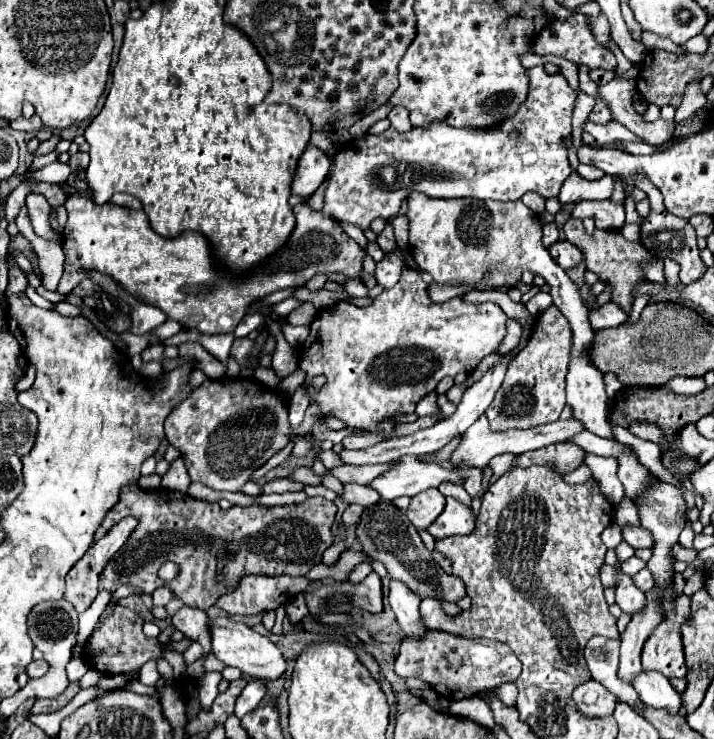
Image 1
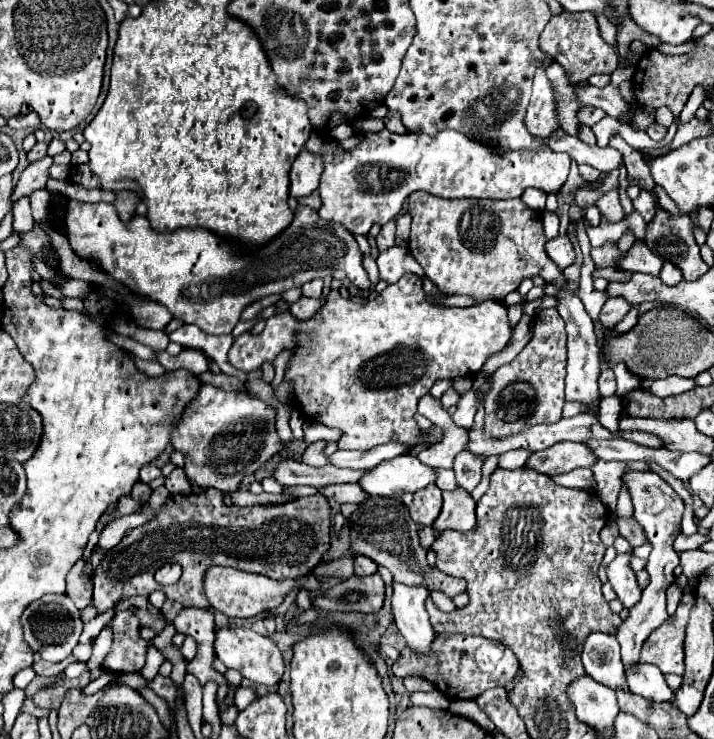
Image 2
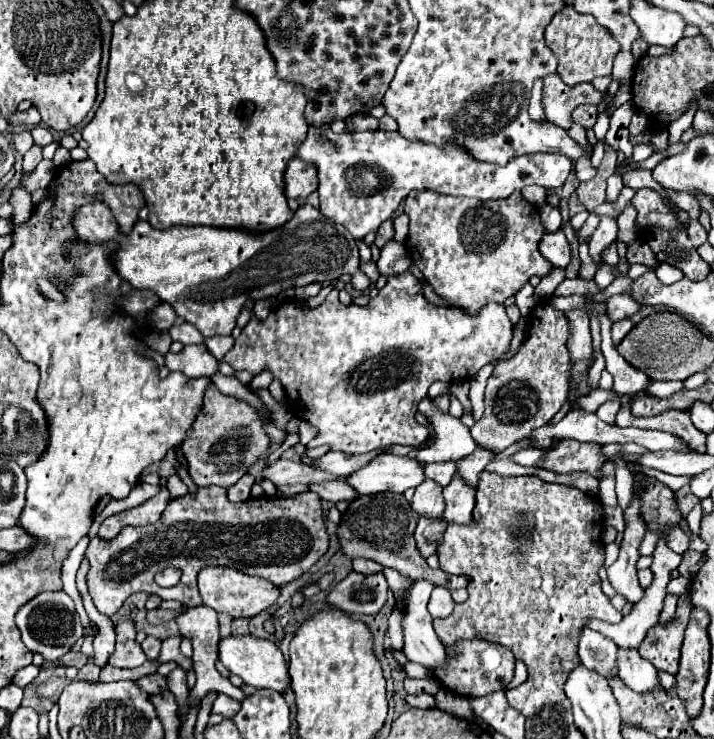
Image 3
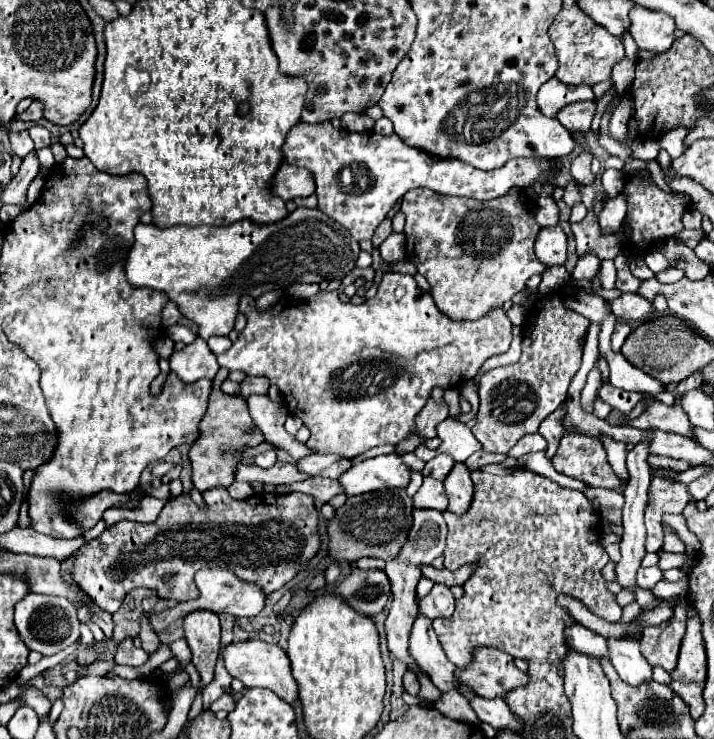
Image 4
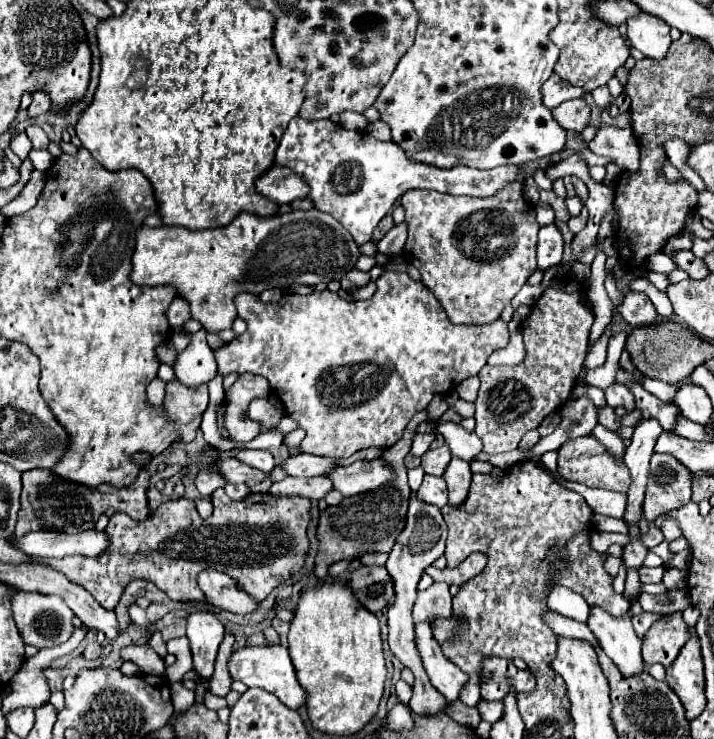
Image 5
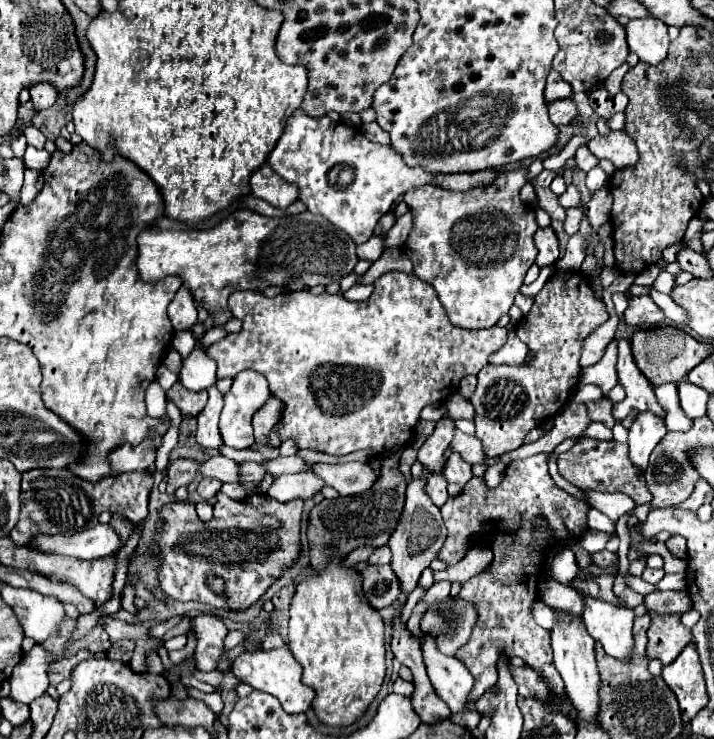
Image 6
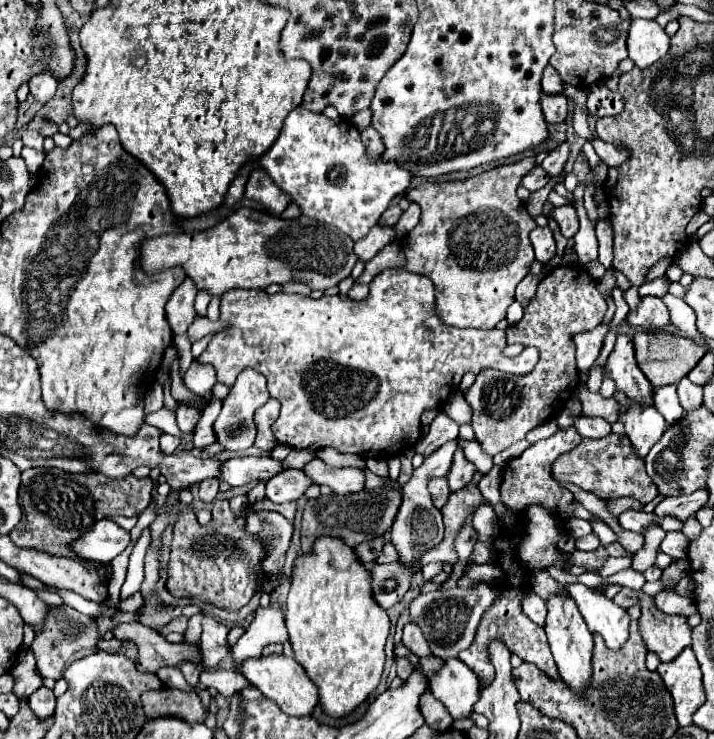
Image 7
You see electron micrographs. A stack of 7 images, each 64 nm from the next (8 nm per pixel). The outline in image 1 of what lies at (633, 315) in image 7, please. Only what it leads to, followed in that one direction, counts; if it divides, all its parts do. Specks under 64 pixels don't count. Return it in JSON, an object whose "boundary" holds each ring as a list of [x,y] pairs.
{"boundary":[[[608,302],[608,304],[592,310],[592,312],[588,314],[588,320],[590,320],[592,330],[598,332],[598,330],[602,330],[602,328],[614,328],[614,326],[624,324],[624,322],[628,320],[628,316],[626,316],[616,304]]]}

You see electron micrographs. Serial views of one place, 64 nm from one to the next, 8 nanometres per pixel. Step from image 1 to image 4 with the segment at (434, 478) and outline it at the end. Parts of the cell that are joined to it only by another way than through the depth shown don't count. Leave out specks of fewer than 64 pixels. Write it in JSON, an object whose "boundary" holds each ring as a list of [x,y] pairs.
{"boundary":[[[388,454],[354,464],[354,468],[340,476],[340,484],[348,496],[354,496],[382,488],[406,488],[410,484],[410,476],[412,470],[400,456]]]}

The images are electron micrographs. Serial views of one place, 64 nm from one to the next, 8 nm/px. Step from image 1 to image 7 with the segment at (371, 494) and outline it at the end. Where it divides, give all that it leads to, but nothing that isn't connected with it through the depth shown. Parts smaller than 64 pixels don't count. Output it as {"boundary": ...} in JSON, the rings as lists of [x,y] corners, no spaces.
{"boundary":[[[288,470],[266,482],[266,498],[276,504],[298,500],[312,484],[314,482],[302,470]]]}

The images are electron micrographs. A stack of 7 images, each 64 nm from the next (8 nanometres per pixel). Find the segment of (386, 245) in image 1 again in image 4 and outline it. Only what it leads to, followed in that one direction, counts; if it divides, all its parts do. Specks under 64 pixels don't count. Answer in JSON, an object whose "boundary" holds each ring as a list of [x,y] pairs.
{"boundary":[[[386,218],[378,228],[376,228],[376,232],[374,232],[374,238],[372,238],[372,244],[374,244],[374,248],[378,248],[388,236],[392,234],[392,220],[390,218]]]}

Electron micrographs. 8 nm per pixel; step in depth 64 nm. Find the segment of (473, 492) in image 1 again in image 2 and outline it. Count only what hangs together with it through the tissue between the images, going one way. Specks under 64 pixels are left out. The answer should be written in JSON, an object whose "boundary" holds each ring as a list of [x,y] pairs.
{"boundary":[[[460,452],[460,456],[456,456],[454,462],[456,480],[466,492],[472,492],[478,486],[482,478],[482,464],[484,460],[470,452]]]}

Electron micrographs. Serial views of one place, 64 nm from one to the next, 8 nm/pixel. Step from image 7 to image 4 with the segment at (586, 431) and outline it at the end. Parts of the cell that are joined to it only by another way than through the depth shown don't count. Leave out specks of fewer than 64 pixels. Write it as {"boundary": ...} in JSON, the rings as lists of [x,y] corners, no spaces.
{"boundary":[[[602,438],[604,442],[604,448],[608,452],[608,462],[610,466],[614,468],[616,476],[620,478],[622,486],[618,488],[620,494],[624,494],[624,488],[628,484],[628,470],[626,470],[626,444],[620,444],[616,440],[608,440],[608,438]]]}

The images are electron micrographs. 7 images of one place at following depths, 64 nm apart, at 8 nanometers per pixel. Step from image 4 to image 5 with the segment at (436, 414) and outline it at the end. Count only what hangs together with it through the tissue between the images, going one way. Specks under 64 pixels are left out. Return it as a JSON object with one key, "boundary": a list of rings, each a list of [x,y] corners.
{"boundary":[[[425,410],[417,412],[408,423],[402,440],[398,440],[392,448],[384,452],[384,458],[390,460],[390,464],[396,468],[396,480],[392,484],[386,484],[384,488],[356,494],[350,498],[344,498],[338,506],[328,506],[320,514],[320,526],[318,526],[318,538],[320,538],[320,550],[316,556],[316,580],[324,582],[328,578],[328,566],[338,560],[350,560],[360,558],[370,552],[386,552],[390,554],[396,536],[406,526],[406,512],[408,512],[408,500],[410,500],[410,486],[406,480],[406,466],[404,456],[412,448],[412,438],[416,436],[416,429],[422,422],[436,422],[438,419],[431,418]]]}

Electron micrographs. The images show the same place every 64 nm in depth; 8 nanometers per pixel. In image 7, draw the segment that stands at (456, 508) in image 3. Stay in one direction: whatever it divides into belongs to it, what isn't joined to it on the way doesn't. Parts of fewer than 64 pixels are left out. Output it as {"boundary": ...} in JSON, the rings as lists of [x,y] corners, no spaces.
{"boundary":[[[460,448],[454,452],[454,460],[452,460],[452,466],[448,470],[448,486],[450,486],[450,492],[456,492],[460,488],[464,488],[464,484],[468,484],[474,476],[476,468],[472,468],[472,464],[468,464],[468,460],[464,460],[464,454],[460,452]]]}

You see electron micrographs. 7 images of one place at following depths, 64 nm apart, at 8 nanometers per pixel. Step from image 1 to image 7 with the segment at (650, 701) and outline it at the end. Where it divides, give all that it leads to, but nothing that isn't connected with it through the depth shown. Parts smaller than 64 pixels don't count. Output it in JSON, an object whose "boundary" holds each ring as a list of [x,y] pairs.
{"boundary":[[[568,584],[566,588],[576,602],[580,614],[584,616],[588,630],[592,634],[600,634],[610,650],[620,650],[628,640],[628,612],[584,584]]]}

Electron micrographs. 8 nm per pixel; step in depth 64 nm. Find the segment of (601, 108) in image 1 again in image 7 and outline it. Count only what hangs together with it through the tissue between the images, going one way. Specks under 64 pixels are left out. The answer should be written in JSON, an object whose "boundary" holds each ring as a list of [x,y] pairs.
{"boundary":[[[542,96],[542,110],[546,120],[552,122],[564,122],[568,116],[568,98],[566,96]]]}

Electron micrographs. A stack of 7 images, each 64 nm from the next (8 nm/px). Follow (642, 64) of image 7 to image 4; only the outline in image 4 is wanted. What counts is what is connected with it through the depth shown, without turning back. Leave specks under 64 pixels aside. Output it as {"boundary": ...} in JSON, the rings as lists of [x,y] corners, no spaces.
{"boundary":[[[634,6],[630,12],[630,34],[640,50],[654,50],[658,54],[666,52],[674,42],[676,22],[664,12],[652,12],[644,6]]]}

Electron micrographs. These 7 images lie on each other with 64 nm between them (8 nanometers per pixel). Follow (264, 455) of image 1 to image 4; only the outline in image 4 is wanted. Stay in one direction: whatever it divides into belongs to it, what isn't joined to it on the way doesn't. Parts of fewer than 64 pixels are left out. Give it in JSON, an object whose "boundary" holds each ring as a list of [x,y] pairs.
{"boundary":[[[220,390],[210,392],[208,410],[206,410],[202,422],[198,424],[198,432],[200,432],[200,436],[192,444],[188,456],[192,462],[192,482],[200,492],[204,492],[212,486],[228,488],[234,482],[236,466],[242,462],[240,452],[244,452],[246,448],[260,446],[264,442],[264,434],[250,418],[246,400],[240,396],[224,394]]]}

